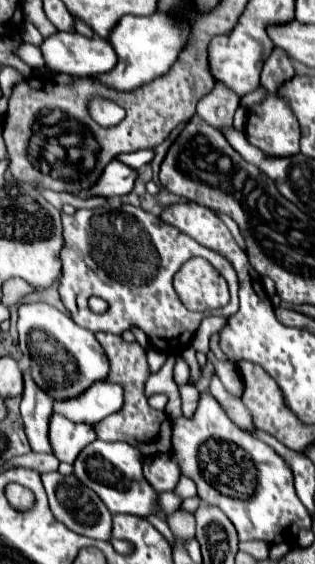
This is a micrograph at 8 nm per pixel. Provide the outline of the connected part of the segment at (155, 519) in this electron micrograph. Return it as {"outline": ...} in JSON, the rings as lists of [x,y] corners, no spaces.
{"outline":[[[162,514],[150,515],[145,518],[167,539],[171,547],[174,546],[174,536],[167,524],[166,516]]]}

